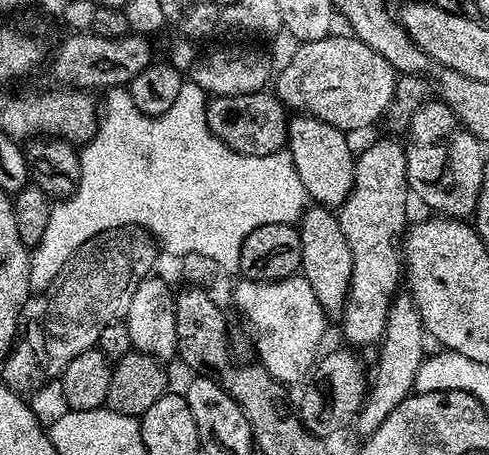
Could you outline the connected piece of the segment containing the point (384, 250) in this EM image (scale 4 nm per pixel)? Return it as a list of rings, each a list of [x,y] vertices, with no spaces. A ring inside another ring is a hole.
[[[385,137],[372,143],[363,154],[357,155],[354,187],[337,211],[340,232],[344,232],[344,240],[348,240],[348,248],[352,252],[350,291],[340,319],[342,334],[351,342],[351,347],[373,347],[381,343],[390,304],[399,293],[398,282],[400,286],[404,278],[400,239],[408,226],[406,148],[397,137]]]

